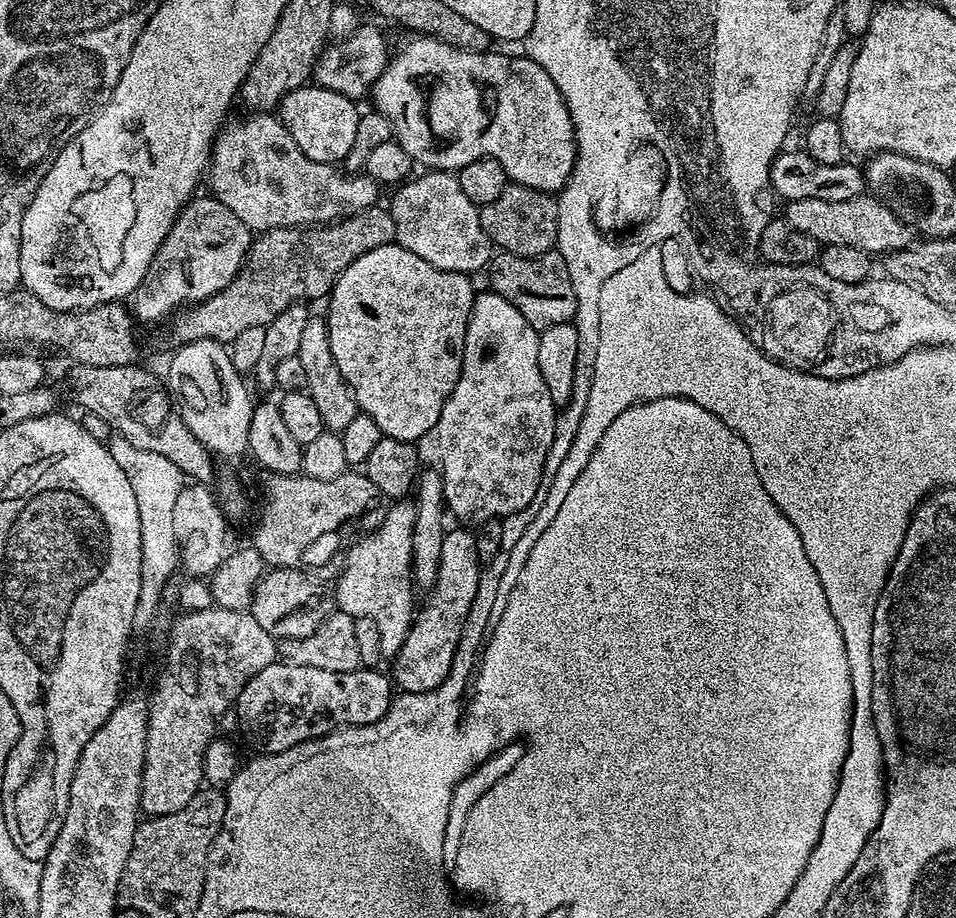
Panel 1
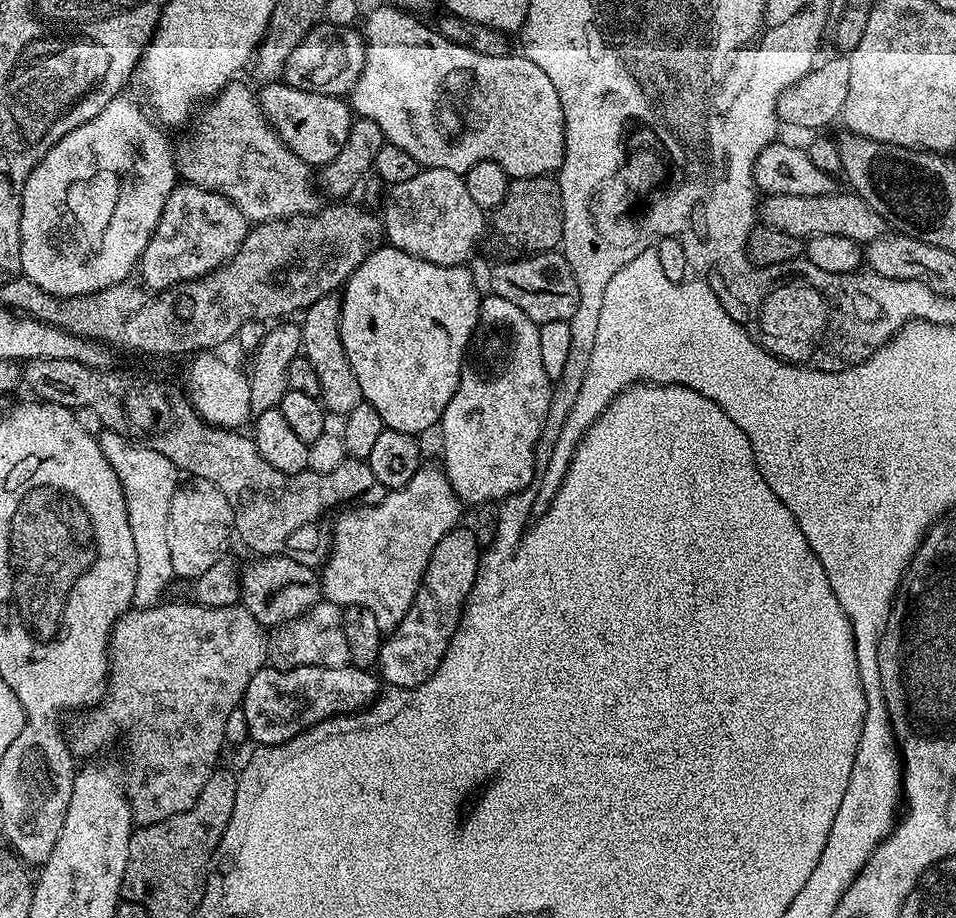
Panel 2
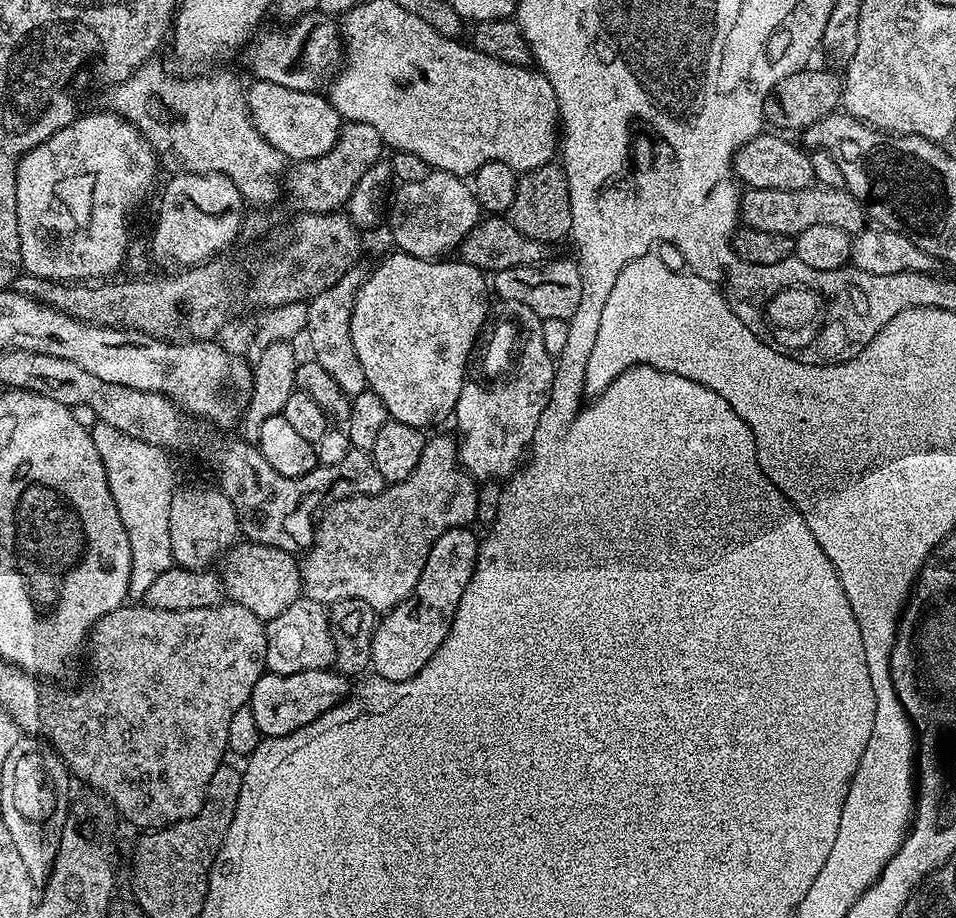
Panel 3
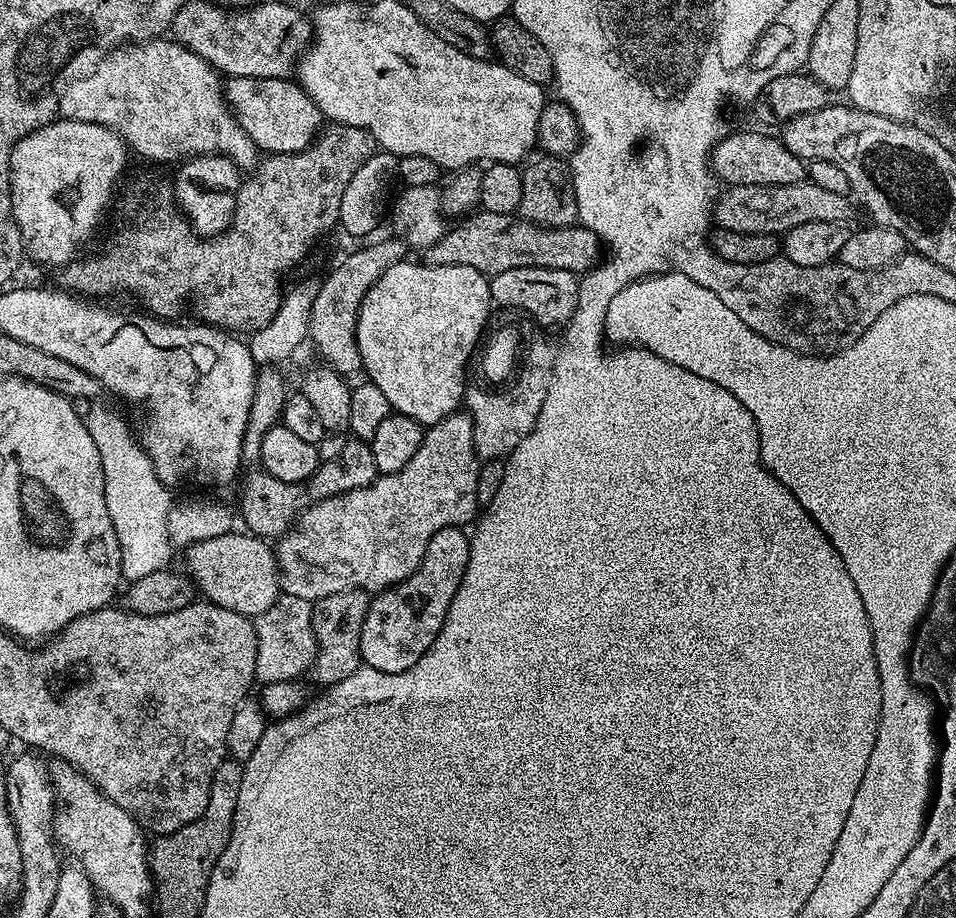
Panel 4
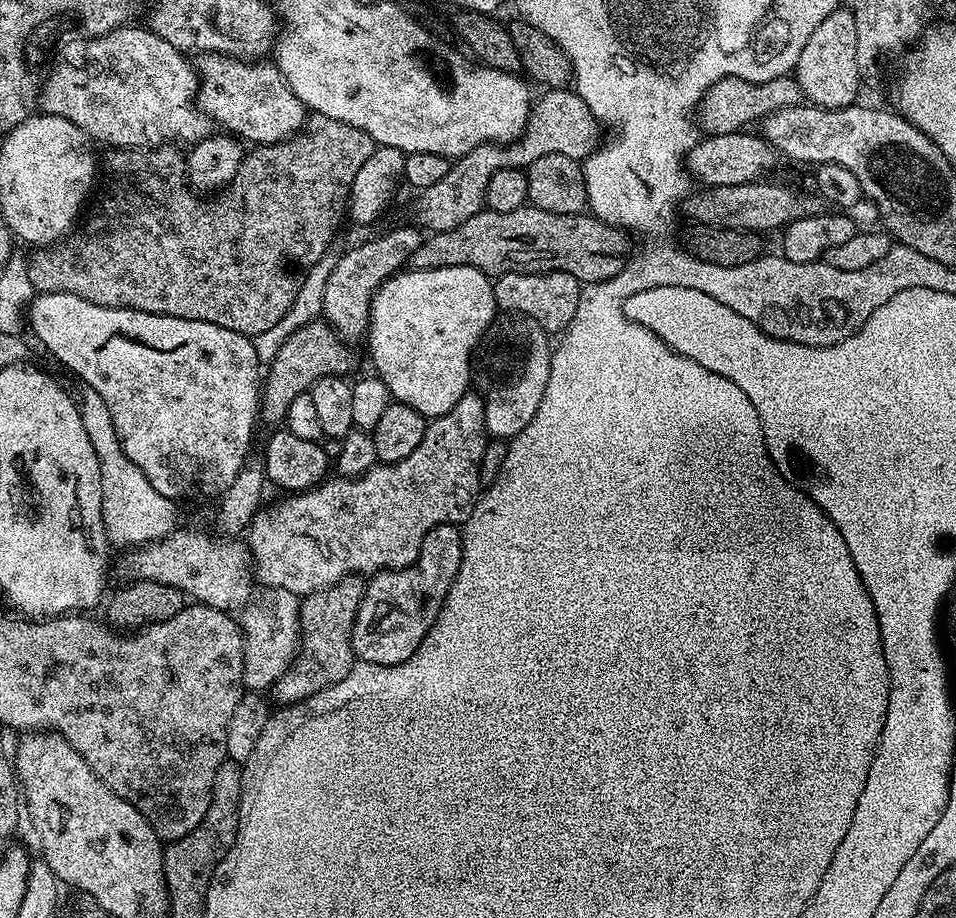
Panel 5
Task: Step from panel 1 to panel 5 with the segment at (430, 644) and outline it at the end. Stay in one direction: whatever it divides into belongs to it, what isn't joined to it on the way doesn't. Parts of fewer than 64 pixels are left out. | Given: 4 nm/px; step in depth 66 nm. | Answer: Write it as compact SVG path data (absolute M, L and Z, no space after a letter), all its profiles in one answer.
M454 524L434 526L434 530L430 530L430 534L426 534L420 556L415 563L406 568L377 572L367 581L351 632L353 655L359 661L374 665L398 665L406 658L410 658L410 655L418 648L422 638L428 633L429 627L443 608L448 588L452 585L452 579L458 574L458 566L462 562L460 533L461 529Z

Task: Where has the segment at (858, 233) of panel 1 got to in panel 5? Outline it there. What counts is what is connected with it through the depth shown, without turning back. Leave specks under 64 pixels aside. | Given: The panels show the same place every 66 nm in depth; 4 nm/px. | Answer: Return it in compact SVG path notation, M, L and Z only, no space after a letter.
M753 182L738 186L701 187L693 191L688 199L683 201L682 212L692 219L693 225L705 224L726 230L742 230L743 232L758 232L769 234L777 228L783 229L798 218L806 218L818 214L822 210L822 200L811 191L799 192L796 188L783 188L780 184L764 184L768 182Z

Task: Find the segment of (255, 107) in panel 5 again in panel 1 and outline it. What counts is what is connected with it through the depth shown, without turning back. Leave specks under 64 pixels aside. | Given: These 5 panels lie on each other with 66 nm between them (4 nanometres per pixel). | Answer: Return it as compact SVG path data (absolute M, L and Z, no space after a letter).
M305 86L296 88L281 98L278 105L278 118L286 126L290 138L294 138L294 142L298 142L298 146L302 149L302 154L306 154L306 158L314 158L314 162L323 164L339 165L350 154L350 146L354 146L354 137L358 134L358 122L362 112L361 109L356 108L359 108L357 101L346 98L334 90L326 90L319 86Z

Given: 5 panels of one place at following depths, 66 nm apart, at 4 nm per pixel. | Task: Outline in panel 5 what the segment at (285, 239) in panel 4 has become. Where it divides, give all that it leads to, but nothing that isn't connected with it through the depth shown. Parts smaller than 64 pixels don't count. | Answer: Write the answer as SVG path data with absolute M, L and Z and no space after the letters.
M312 114L305 119L303 129L291 136L290 139L277 144L261 144L253 147L238 166L238 174L228 183L227 188L221 188L211 198L197 198L190 191L190 185L186 179L186 156L179 147L161 146L151 150L109 151L108 161L105 164L103 161L102 164L103 171L105 168L109 176L104 193L100 197L97 195L91 201L86 215L79 221L78 227L71 235L51 246L37 247L33 251L36 253L32 252L27 257L30 282L33 283L37 293L78 294L78 298L98 306L129 308L150 314L210 322L214 326L222 326L226 330L234 330L238 334L253 338L262 334L263 331L270 330L272 326L281 321L282 316L294 304L307 271L310 270L314 262L317 262L318 258L322 257L332 240L337 239L336 227L339 226L340 219L342 221L345 219L345 201L348 199L348 191L352 189L354 174L358 174L360 167L366 163L366 158L370 158L370 154L377 147L370 138L370 134L366 134L366 130L358 130L358 126L338 122L338 118L326 118Z

